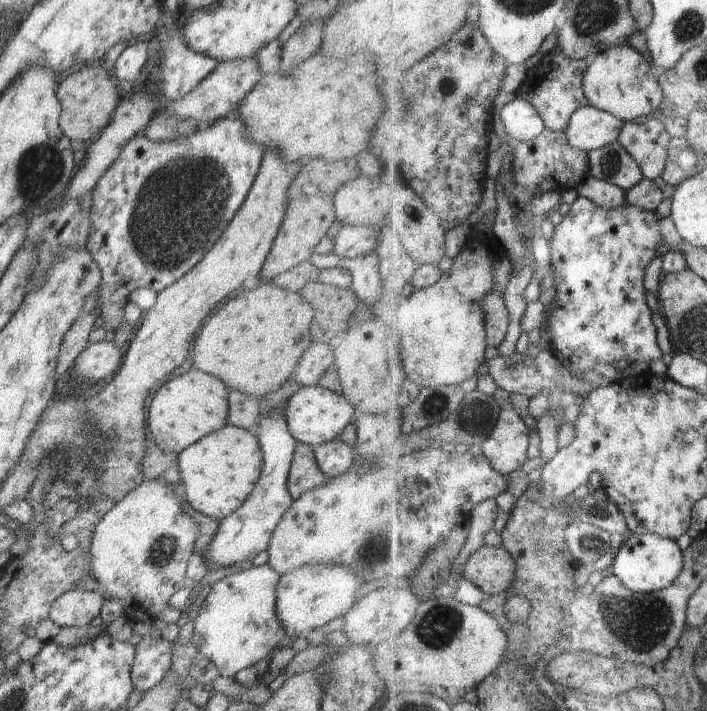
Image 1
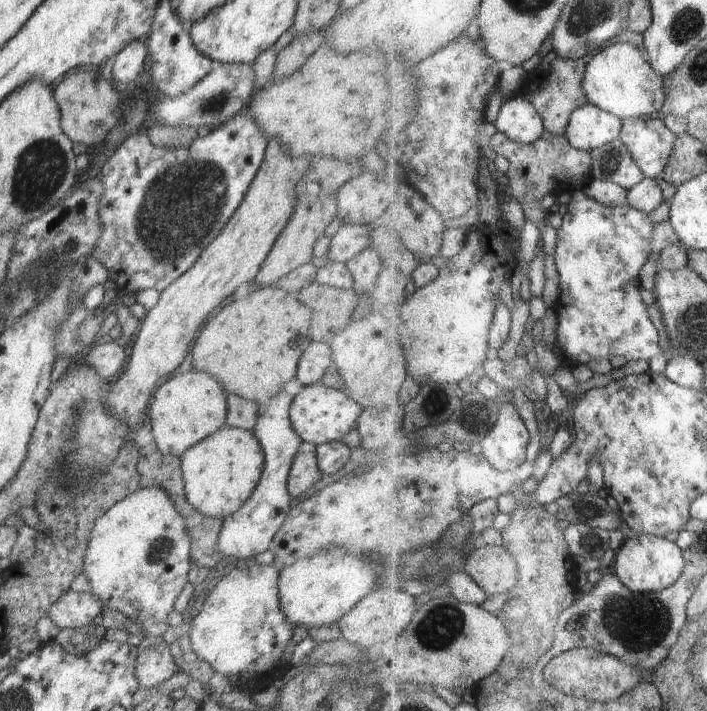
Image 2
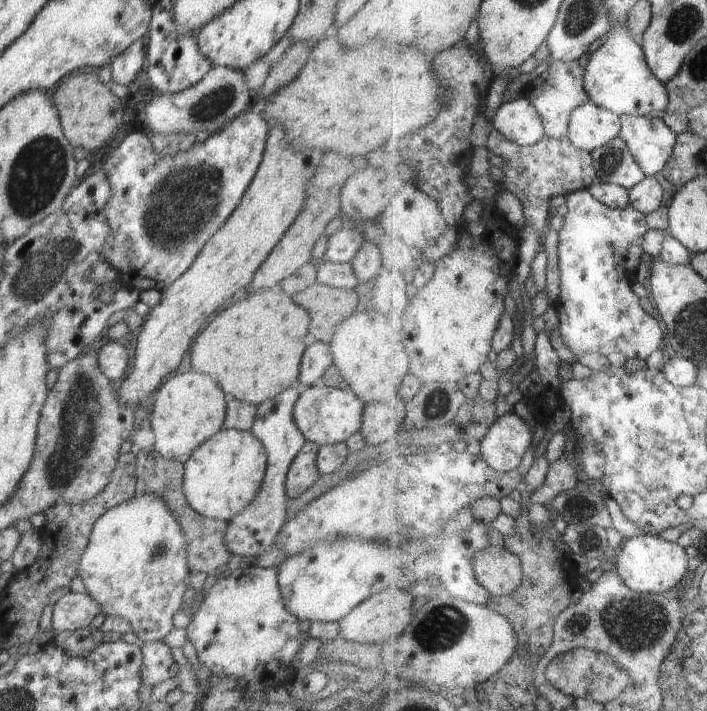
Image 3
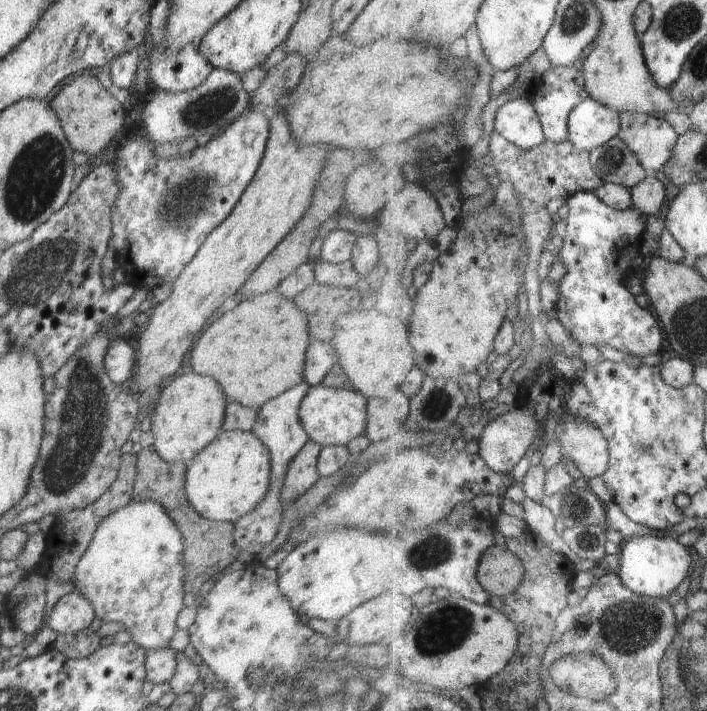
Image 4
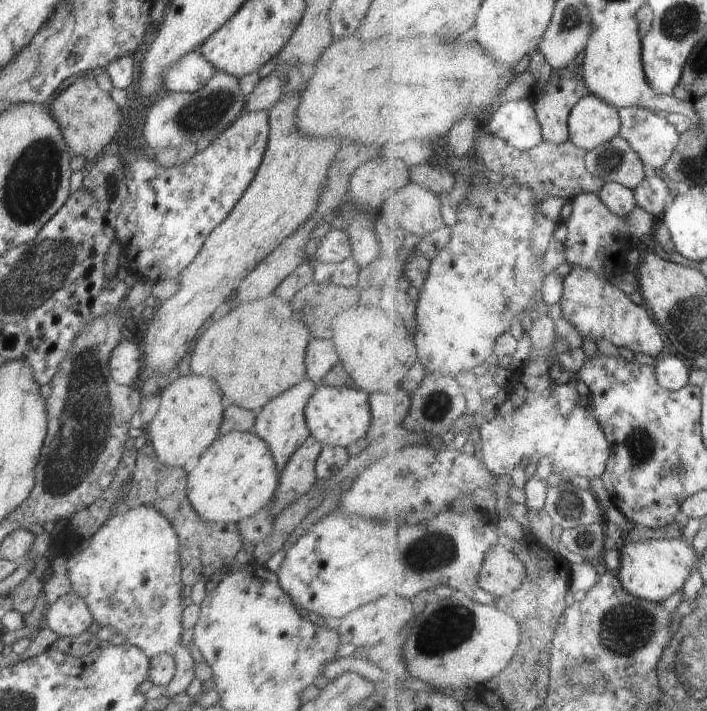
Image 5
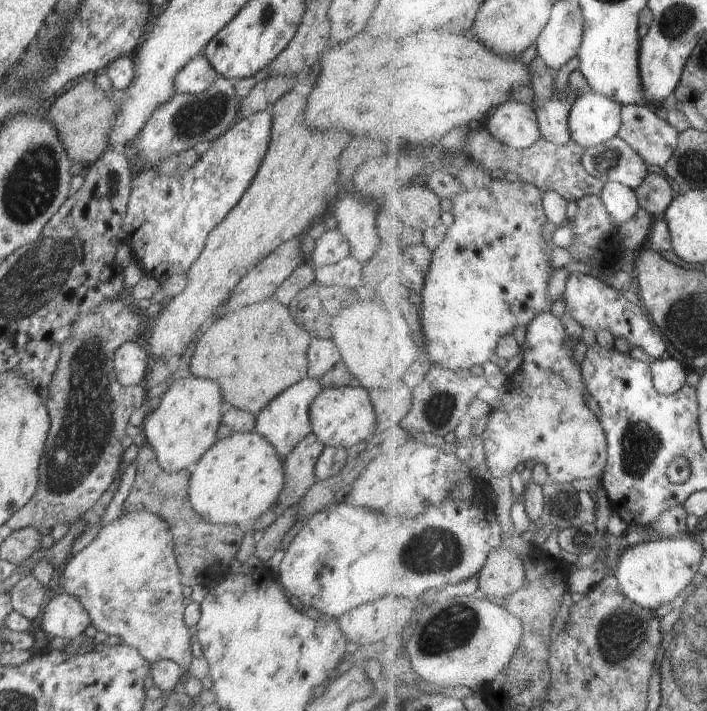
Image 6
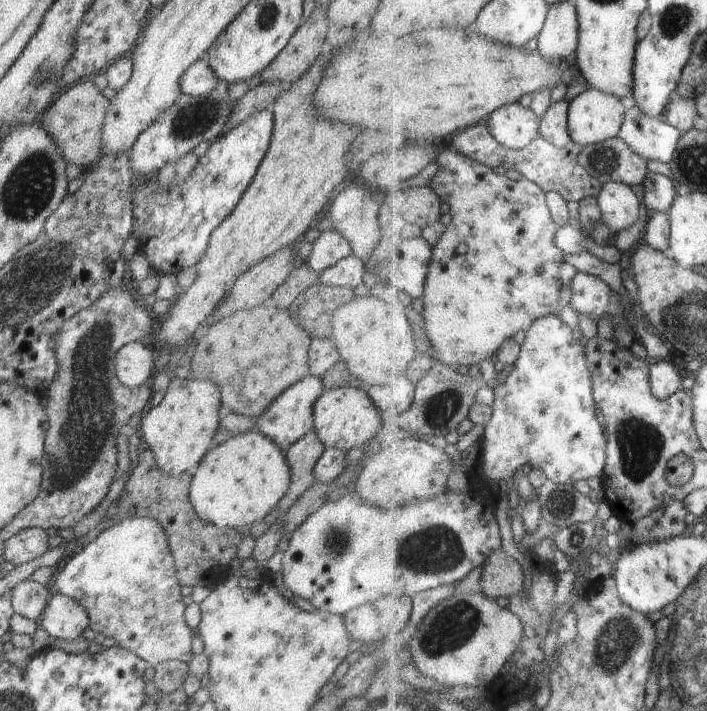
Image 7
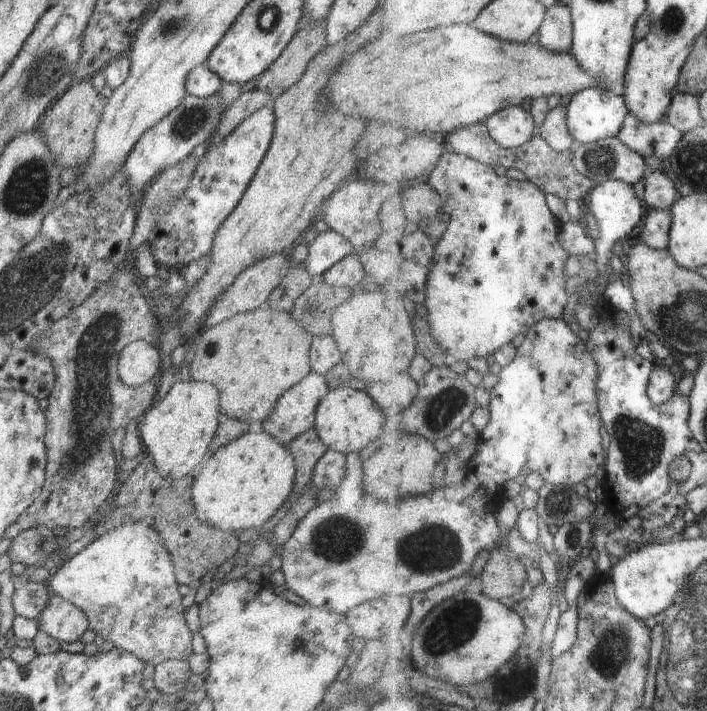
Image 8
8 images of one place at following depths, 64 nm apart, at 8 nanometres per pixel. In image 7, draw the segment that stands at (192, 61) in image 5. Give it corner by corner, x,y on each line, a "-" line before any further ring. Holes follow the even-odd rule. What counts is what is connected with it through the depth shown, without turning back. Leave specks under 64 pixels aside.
203,58
190,64
188,70
182,74
180,90
183,94
193,97
206,96
216,88
218,81
219,78

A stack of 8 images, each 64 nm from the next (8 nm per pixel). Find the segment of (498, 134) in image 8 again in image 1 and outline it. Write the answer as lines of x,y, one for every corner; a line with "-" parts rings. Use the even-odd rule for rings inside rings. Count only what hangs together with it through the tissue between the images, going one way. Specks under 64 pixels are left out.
520,95
499,111
503,126
512,140
530,141
545,133
547,124
537,107

